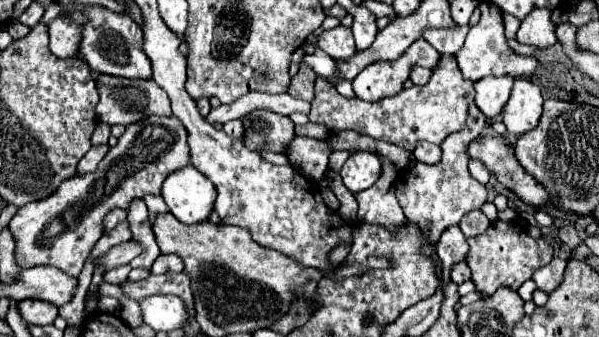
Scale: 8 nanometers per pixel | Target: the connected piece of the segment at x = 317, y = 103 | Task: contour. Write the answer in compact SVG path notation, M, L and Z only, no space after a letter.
M442 54L440 66L432 72L428 86L404 88L400 94L382 98L378 102L364 102L358 98L346 100L336 92L334 86L328 86L326 78L316 78L314 92L316 96L310 102L312 108L308 114L312 122L324 124L330 132L354 130L370 138L396 144L408 152L414 150L418 140L440 144L448 134L460 130L468 116L468 104L474 102L474 84L462 78L456 58L448 54Z

